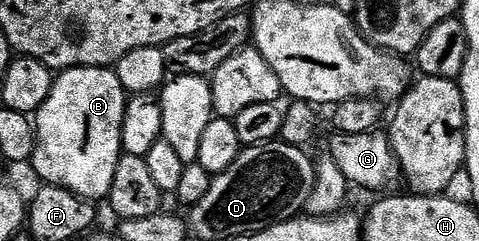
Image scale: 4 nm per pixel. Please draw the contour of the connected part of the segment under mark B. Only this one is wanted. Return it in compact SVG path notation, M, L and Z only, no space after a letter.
M76 66L55 75L52 91L34 115L36 147L30 159L30 166L36 169L41 183L61 186L83 198L107 199L114 184L114 168L122 153L122 120L126 92L118 80L115 69L103 66Z

